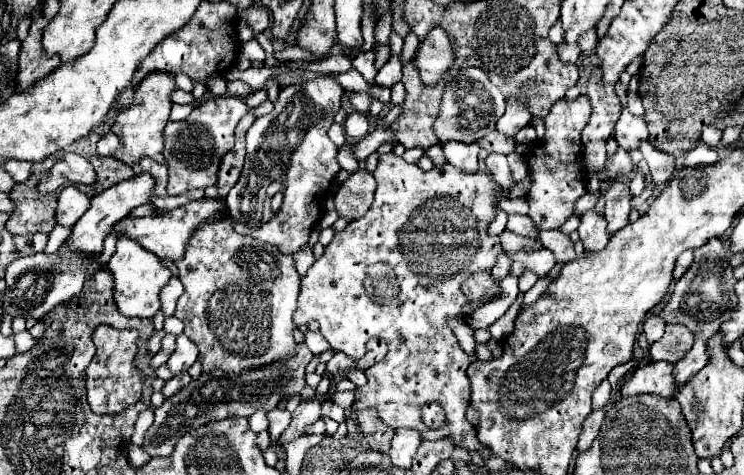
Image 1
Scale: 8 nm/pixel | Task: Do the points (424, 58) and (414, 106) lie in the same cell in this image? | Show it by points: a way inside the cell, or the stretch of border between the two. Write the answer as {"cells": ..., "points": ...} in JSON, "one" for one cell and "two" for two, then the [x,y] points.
{"cells":"two","points":[[412,61],[417,67],[419,76],[425,86],[433,87],[439,84],[439,82],[444,81]]}

